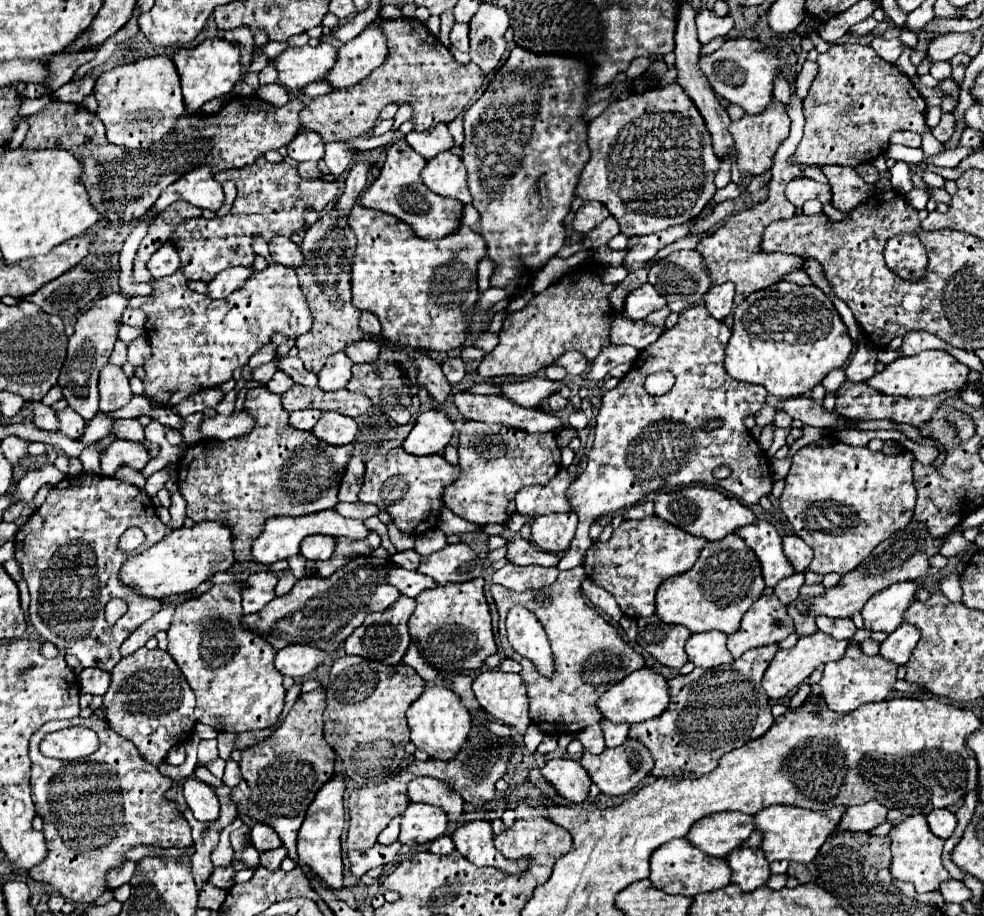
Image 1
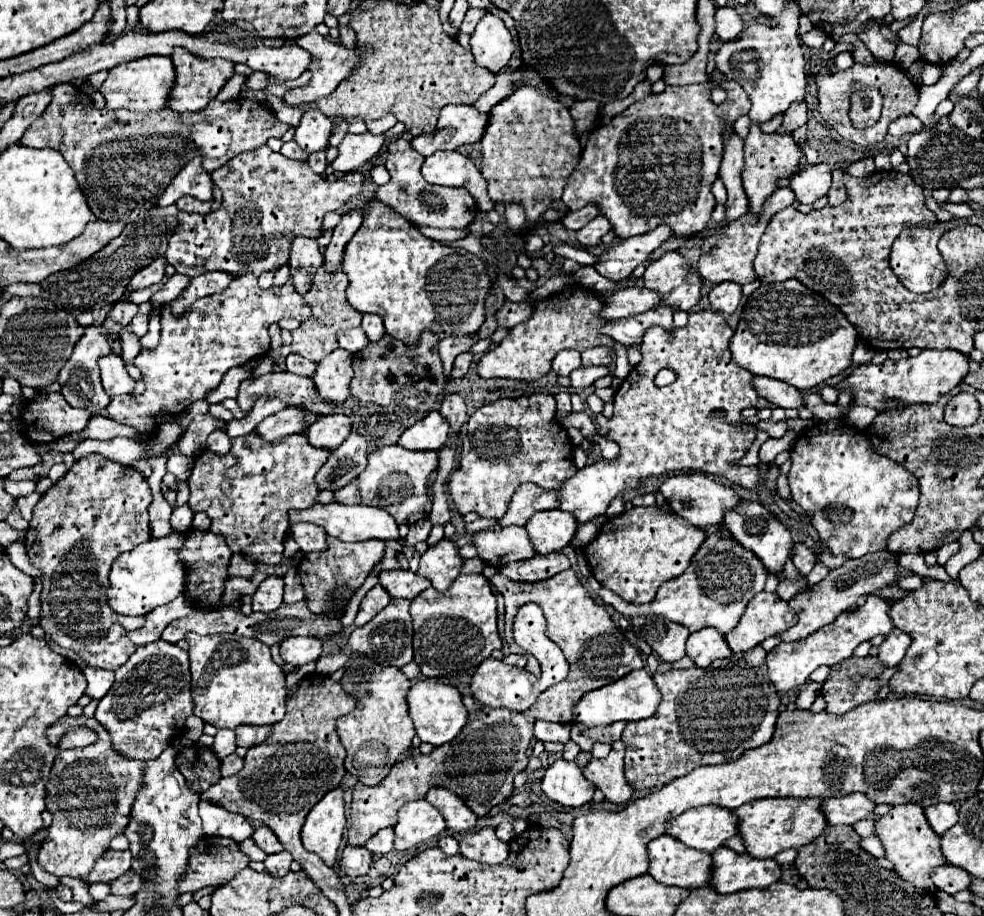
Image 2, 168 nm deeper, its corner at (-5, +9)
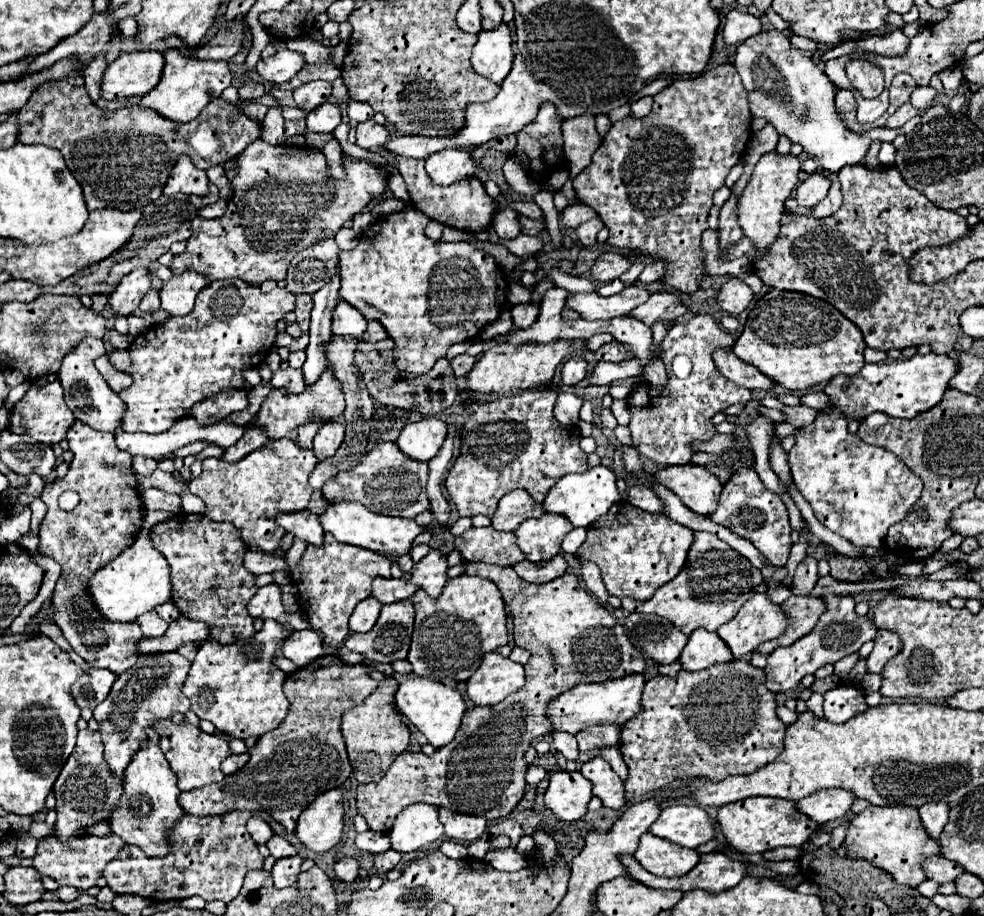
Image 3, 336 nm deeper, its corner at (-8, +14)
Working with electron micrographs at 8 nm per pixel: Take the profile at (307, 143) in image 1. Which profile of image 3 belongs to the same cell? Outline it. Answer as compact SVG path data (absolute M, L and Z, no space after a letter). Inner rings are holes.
M325 102L307 114L307 128L311 132L333 132L341 124L341 108L335 102Z

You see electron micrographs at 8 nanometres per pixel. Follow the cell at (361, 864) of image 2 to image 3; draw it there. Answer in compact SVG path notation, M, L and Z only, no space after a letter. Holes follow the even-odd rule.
M343 858L335 864L335 876L341 882L353 882L357 878L359 872L359 864L355 858Z

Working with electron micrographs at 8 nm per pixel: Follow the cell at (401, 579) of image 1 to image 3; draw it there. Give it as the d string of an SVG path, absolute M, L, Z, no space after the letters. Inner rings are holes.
M375 578L371 596L377 598L381 604L393 604L399 600L411 598L419 588L403 578Z

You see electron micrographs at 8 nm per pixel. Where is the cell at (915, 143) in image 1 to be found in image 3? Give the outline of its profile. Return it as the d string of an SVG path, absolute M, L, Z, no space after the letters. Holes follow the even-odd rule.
M905 102L905 104L887 120L885 128L901 128L909 118L913 118L913 116L917 116L917 114L919 114L919 110L917 110L915 106L911 106L911 102Z

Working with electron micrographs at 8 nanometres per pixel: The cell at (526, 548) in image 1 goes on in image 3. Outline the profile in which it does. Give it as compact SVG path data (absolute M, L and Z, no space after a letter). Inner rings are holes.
M493 526L487 528L469 528L455 538L455 548L461 552L463 560L487 562L497 566L513 566L525 556L517 548L513 532L499 532Z

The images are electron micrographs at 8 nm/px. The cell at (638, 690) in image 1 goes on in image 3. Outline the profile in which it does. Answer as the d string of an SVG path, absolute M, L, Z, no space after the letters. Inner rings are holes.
M635 674L635 676L625 676L619 680L605 680L603 684L579 684L575 688L569 688L567 692L551 700L551 706L547 706L547 718L551 720L553 732L577 734L579 730L593 724L623 726L641 708L643 684L645 684L643 676Z

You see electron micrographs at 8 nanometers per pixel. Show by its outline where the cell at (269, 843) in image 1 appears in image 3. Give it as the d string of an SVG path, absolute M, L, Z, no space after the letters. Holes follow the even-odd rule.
M273 836L269 842L267 842L267 848L271 850L271 856L273 858L289 858L289 856L295 856L297 850L283 838L283 836Z

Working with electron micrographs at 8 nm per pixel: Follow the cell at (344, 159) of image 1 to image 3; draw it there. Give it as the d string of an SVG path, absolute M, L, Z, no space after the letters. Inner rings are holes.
M367 120L357 124L357 146L361 148L379 148L389 140L389 130L375 120Z

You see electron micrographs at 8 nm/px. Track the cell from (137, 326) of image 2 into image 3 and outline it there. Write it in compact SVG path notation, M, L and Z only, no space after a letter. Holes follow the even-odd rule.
M151 288L151 290L147 292L147 296L143 296L139 308L141 308L141 310L157 310L157 308L159 308L159 292L157 292L155 288Z

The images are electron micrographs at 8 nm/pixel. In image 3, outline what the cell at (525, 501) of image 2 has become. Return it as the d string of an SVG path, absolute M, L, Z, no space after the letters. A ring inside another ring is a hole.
M513 490L501 498L491 522L495 530L513 532L519 528L523 520L537 516L543 516L541 504L531 500L531 496L525 490Z

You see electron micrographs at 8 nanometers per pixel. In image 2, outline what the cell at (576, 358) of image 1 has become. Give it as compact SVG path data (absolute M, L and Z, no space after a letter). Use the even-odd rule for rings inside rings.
M592 347L582 353L582 365L610 365L612 349L608 347Z

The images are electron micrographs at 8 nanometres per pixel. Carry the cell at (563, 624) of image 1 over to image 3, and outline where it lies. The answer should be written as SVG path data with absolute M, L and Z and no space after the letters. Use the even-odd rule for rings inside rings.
M463 562L465 574L481 576L497 584L501 598L509 606L513 614L513 636L515 644L529 650L531 658L525 664L527 682L515 694L507 696L503 702L495 706L473 706L465 712L461 728L455 740L443 748L439 748L433 756L417 754L417 752L403 752L391 764L387 774L379 782L359 784L357 788L357 810L365 818L369 830L375 832L389 832L397 814L407 808L409 804L431 804L435 808L447 808L459 814L483 816L489 822L505 818L511 810L519 804L525 794L525 772L527 762L523 760L523 748L531 746L537 738L551 732L551 724L545 716L547 704L561 692L581 684L581 682L603 682L611 678L623 678L629 674L641 674L645 670L643 654L629 642L623 634L623 628L615 622L609 610L601 608L599 602L579 584L579 578L573 574L563 574L561 578L547 582L547 584L529 584L513 572L513 568L499 568L485 562Z

